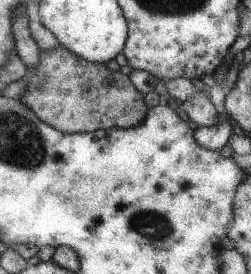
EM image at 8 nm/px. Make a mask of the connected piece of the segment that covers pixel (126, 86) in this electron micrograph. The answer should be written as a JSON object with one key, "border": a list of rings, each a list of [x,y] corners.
{"border":[[[62,45],[54,50],[45,50],[40,53],[40,64],[36,68],[28,69],[28,76],[23,78],[28,82],[26,94],[22,96],[24,104],[28,104],[40,120],[52,125],[63,133],[83,133],[102,129],[134,128],[142,124],[147,118],[148,104],[146,94],[142,94],[130,80],[130,76],[122,72],[112,71],[106,64],[92,63],[74,52],[65,49]]]}

